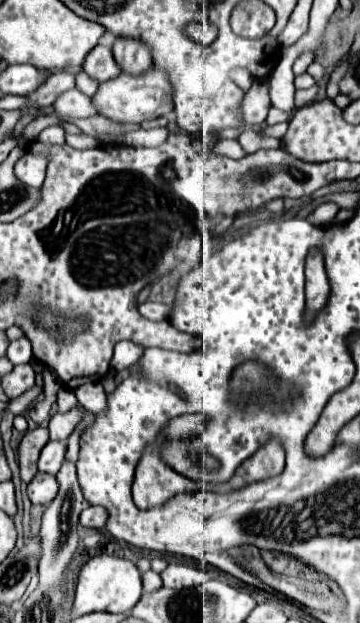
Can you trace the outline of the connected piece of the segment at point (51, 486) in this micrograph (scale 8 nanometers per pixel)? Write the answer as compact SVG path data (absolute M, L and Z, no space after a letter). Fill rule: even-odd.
M36 473L34 479L26 487L26 493L28 493L28 499L32 501L32 505L48 505L48 503L52 503L54 495L58 493L58 481L54 475Z

